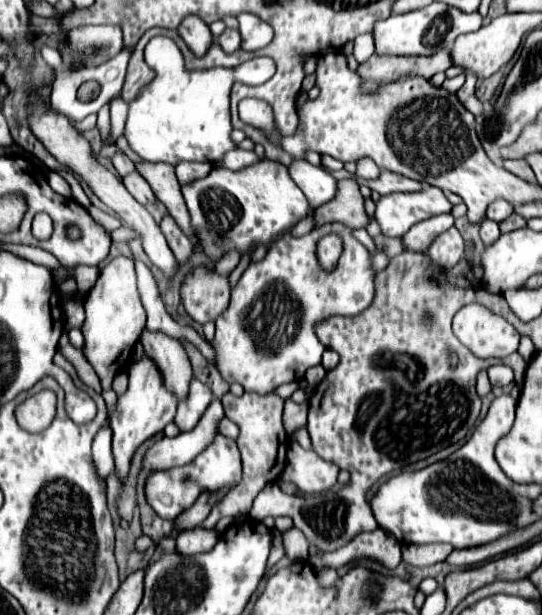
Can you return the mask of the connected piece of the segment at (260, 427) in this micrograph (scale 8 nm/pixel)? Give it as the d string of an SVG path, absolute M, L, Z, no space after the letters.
M226 393L222 397L222 405L224 405L226 417L240 427L238 449L244 455L244 477L226 495L226 499L222 499L212 509L212 513L204 519L204 523L200 523L200 527L206 527L206 529L214 529L222 517L234 517L236 513L248 513L252 507L252 501L260 493L260 489L266 483L272 483L280 477L284 463L286 463L286 449L288 449L288 437L282 427L282 409L284 409L282 397L278 397L276 393L268 393L268 395L244 393L242 397Z

